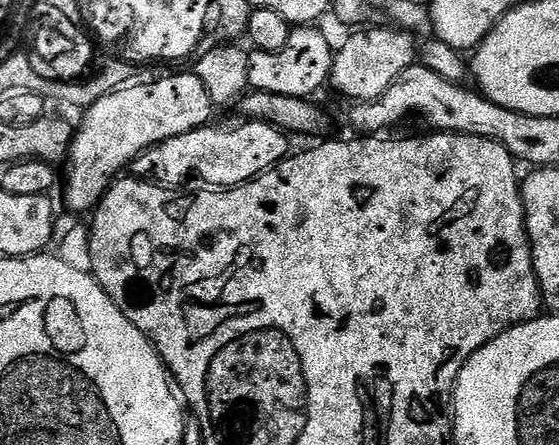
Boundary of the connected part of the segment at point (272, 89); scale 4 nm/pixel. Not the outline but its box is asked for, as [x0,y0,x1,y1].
[248,25,335,98]

